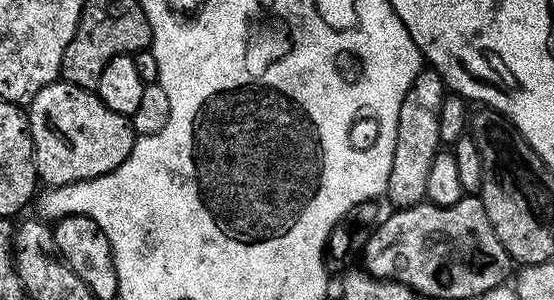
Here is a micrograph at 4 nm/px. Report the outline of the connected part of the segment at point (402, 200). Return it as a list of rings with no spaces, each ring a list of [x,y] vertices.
[[[421,68],[420,74],[410,83],[406,99],[398,110],[398,131],[394,143],[394,163],[390,163],[390,179],[386,198],[396,209],[409,209],[421,204],[426,198],[426,178],[430,176],[430,163],[441,152],[442,142],[438,135],[438,114],[446,96],[446,86],[438,70]]]

